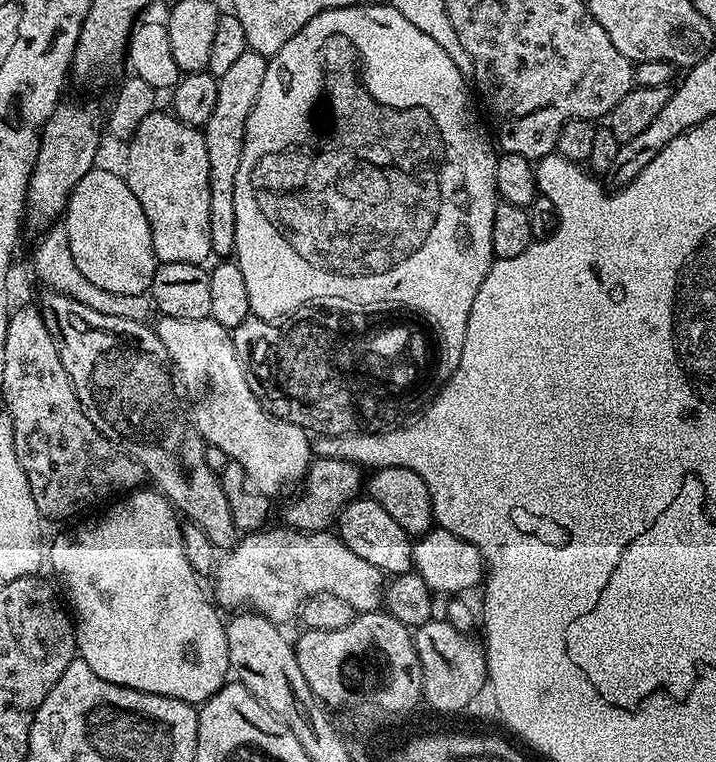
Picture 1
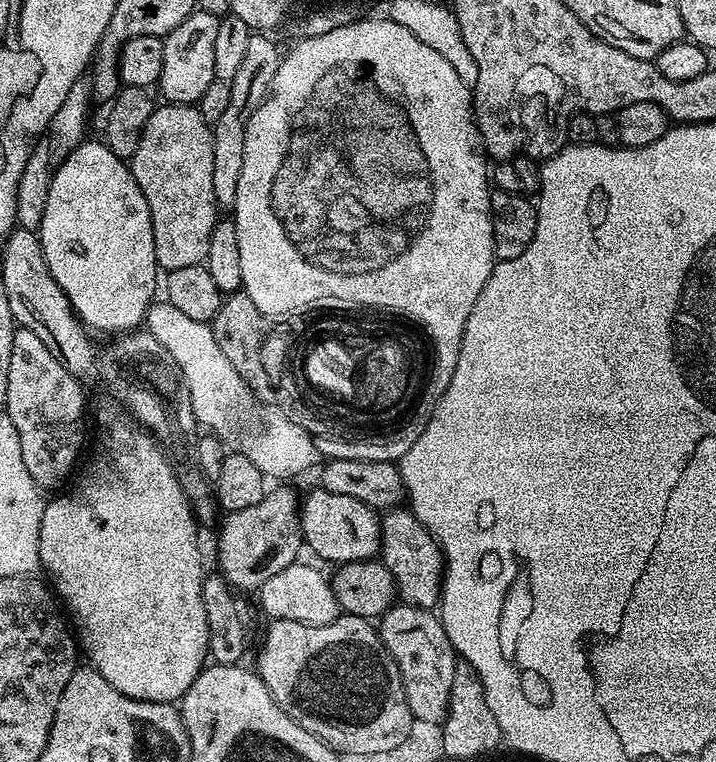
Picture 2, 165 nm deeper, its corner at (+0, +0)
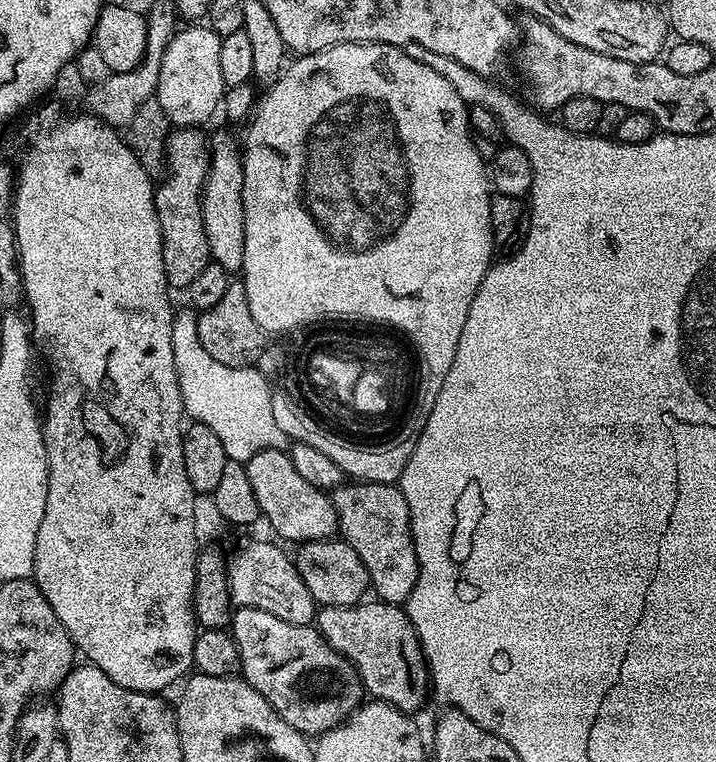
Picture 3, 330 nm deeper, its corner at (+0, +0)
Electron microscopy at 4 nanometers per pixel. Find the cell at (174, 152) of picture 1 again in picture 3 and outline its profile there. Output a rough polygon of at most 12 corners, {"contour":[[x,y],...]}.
{"contour":[[169,131],[155,185],[162,262],[187,290],[210,263],[200,201],[210,140]]}

